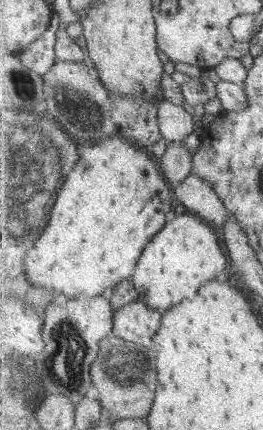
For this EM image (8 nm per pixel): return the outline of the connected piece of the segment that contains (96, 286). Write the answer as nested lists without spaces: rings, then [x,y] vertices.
[[[120,136],[108,140],[98,141],[96,145],[92,147],[82,146],[82,161],[78,163],[78,167],[74,167],[74,171],[70,173],[70,181],[66,181],[66,187],[62,186],[62,195],[58,194],[57,205],[54,206],[53,213],[51,215],[50,227],[46,227],[44,235],[40,241],[36,241],[34,249],[28,251],[26,255],[26,275],[28,279],[32,279],[32,283],[38,283],[46,289],[52,289],[52,291],[62,291],[66,293],[68,297],[92,297],[102,294],[108,295],[110,291],[118,284],[122,283],[124,279],[128,279],[130,275],[134,275],[136,267],[138,267],[138,261],[142,257],[142,251],[144,251],[144,245],[152,242],[152,237],[156,235],[166,225],[166,217],[168,213],[172,211],[172,191],[168,185],[167,177],[163,171],[160,171],[160,163],[156,163],[152,157],[148,157],[144,153],[144,149],[137,148],[128,139]]]

